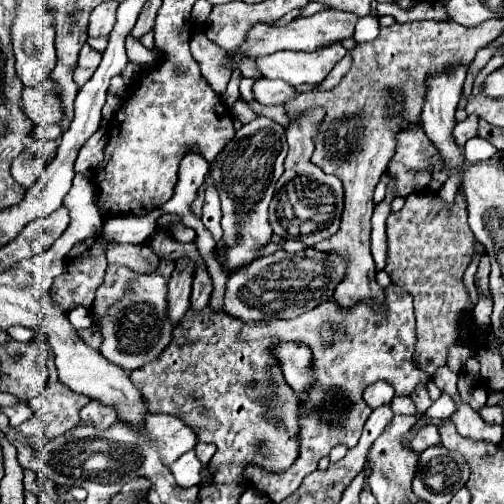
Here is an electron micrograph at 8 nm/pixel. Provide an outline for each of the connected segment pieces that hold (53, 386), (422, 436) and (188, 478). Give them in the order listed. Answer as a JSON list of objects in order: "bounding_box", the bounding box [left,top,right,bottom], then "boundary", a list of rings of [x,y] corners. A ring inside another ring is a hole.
[{"bounding_box":[18,358,88,440],"boundary":[[[52,358],[48,360],[48,370],[50,376],[46,390],[28,402],[33,417],[26,424],[18,426],[24,436],[36,436],[38,440],[48,440],[64,434],[68,428],[74,428],[80,422],[78,410],[88,402],[88,396],[76,394],[68,386],[60,384]]]},{"bounding_box":[412,426,442,456],"boundary":[[[424,426],[424,428],[418,430],[416,436],[412,438],[412,448],[414,448],[414,452],[420,456],[420,452],[424,452],[424,448],[432,448],[432,446],[442,446],[438,428],[436,428],[436,426]]]},{"bounding_box":[172,450,202,488],"boundary":[[[190,450],[184,456],[180,456],[174,464],[172,464],[172,474],[176,478],[176,484],[182,488],[200,484],[200,470],[202,470],[202,462],[196,458],[196,454]]]}]

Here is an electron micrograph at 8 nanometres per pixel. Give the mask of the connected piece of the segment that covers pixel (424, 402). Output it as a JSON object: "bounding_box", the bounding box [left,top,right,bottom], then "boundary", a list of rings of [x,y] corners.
{"bounding_box":[410,385,433,415],"boundary":[[[419,385],[416,387],[416,390],[410,395],[411,399],[416,405],[417,415],[423,415],[426,413],[426,410],[433,404],[433,401],[430,399],[425,385]]]}

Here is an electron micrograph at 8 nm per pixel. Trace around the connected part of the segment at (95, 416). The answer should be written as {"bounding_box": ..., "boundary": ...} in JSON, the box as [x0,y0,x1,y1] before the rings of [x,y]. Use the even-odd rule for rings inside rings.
{"bounding_box":[80,400,116,428],"boundary":[[[90,400],[82,410],[80,410],[80,418],[86,422],[94,422],[98,428],[108,428],[108,424],[114,424],[116,420],[116,408],[108,408],[108,404]]]}

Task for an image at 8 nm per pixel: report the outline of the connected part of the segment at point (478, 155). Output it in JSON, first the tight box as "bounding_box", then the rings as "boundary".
{"bounding_box":[464,138,496,162],"boundary":[[[470,138],[470,140],[464,144],[464,154],[468,156],[470,162],[486,160],[486,158],[490,158],[494,152],[496,152],[496,148],[494,148],[490,142],[482,140],[482,138]]]}

